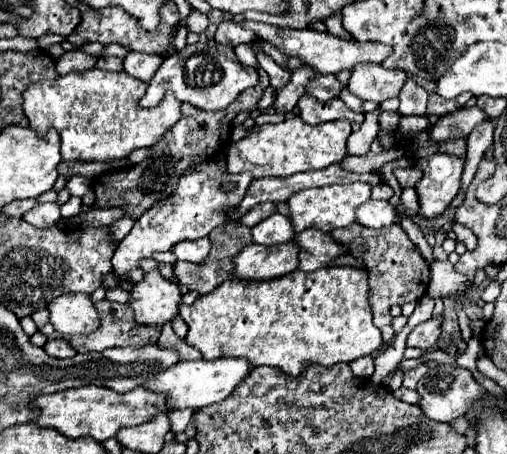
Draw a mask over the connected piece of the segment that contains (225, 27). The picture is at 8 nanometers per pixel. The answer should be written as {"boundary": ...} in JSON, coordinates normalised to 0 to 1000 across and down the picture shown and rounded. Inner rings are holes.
{"boundary":[[[442,46],[442,51],[430,55],[430,68],[426,68],[422,86],[426,86],[430,95],[438,95],[438,99],[446,95],[446,99],[454,99],[454,104],[465,104],[469,95],[497,95],[497,90],[505,90],[509,81],[505,81],[505,73],[481,64],[477,55],[469,55],[469,51],[462,51],[462,46]]]}

